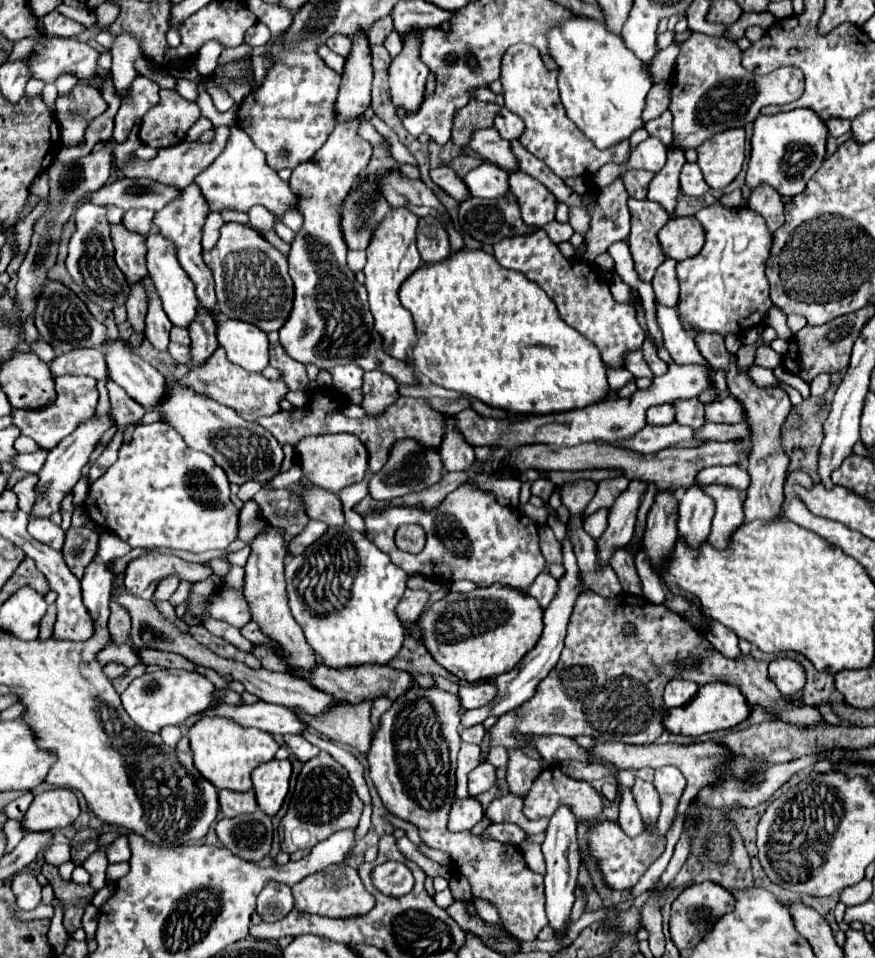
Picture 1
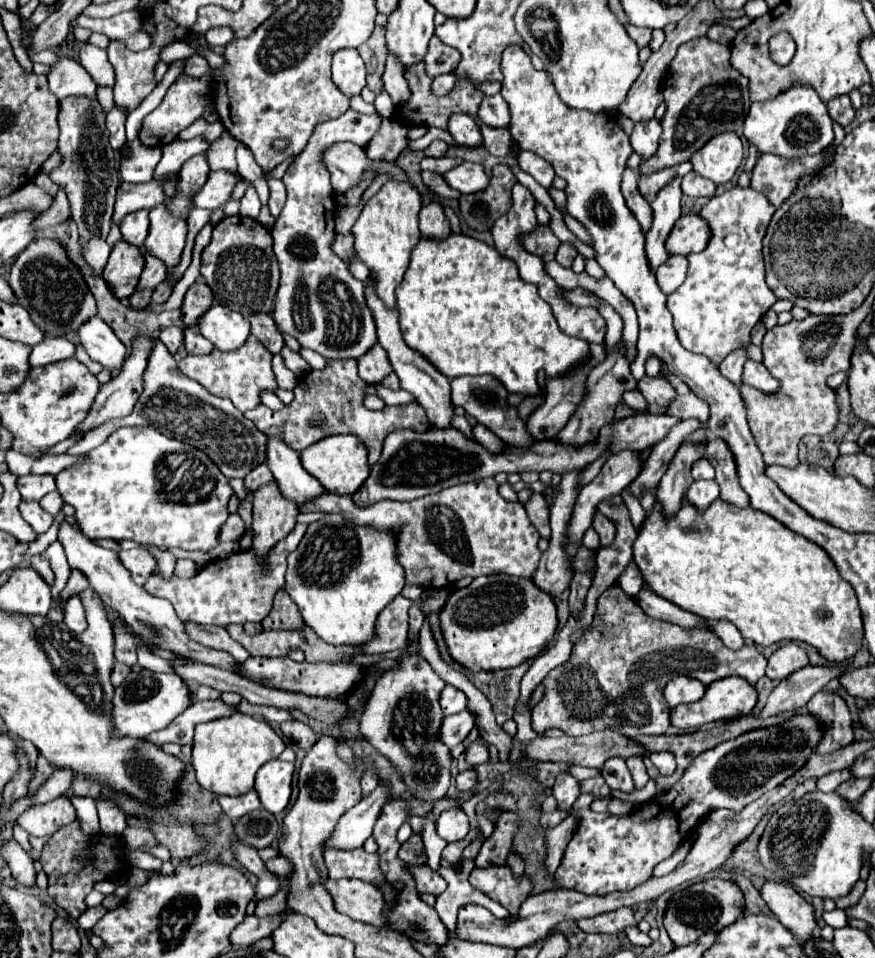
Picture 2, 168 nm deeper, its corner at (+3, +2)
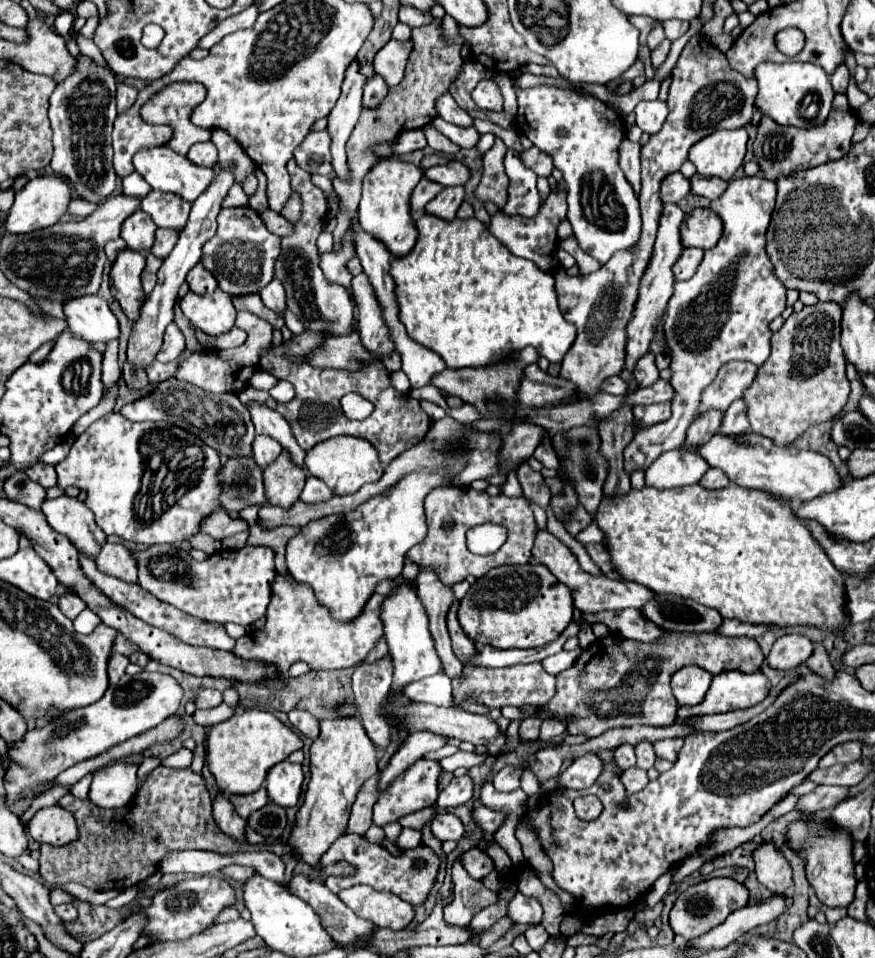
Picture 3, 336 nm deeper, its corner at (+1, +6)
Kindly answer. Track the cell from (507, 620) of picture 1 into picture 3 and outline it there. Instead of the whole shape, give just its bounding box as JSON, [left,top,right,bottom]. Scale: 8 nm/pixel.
[458,564,574,648]

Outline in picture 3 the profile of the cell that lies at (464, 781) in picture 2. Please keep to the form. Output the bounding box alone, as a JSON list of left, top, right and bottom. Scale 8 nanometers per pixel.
[436,776,472,808]

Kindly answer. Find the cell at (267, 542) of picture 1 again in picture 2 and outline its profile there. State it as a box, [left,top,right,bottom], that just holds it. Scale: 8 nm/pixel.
[252,482,298,556]

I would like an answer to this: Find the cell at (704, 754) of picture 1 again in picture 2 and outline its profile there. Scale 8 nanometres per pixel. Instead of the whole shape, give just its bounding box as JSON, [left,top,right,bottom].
[510,730,648,768]

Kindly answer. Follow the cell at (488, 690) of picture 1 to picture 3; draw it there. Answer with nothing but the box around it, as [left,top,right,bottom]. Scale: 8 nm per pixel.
[404,672,452,706]

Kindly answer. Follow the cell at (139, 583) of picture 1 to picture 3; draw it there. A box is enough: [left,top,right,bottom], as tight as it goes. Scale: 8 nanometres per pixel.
[96,544,138,582]

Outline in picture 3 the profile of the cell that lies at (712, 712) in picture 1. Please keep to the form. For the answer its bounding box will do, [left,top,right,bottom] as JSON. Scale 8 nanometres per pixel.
[678,672,770,716]

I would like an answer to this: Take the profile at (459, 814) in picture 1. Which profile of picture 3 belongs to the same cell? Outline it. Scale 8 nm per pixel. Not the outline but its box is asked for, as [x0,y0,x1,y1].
[430,812,464,842]

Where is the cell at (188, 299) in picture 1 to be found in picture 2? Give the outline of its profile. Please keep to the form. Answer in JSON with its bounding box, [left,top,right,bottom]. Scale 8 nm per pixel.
[144,204,188,268]

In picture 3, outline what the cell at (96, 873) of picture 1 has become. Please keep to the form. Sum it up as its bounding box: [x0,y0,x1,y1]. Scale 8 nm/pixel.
[90,762,136,808]

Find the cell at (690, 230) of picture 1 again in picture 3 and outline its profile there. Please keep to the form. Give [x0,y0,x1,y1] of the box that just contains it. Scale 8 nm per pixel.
[682,208,722,248]

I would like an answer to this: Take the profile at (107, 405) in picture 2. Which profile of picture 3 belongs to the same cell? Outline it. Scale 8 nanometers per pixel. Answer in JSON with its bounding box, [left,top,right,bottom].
[128,164,234,366]

